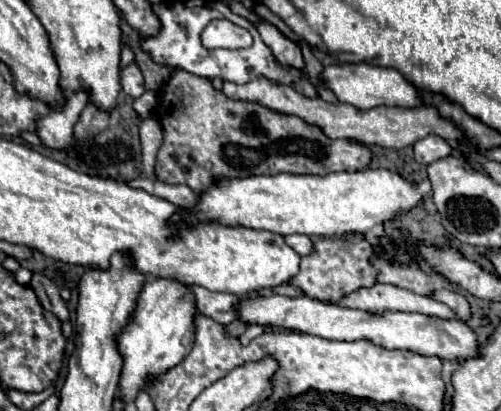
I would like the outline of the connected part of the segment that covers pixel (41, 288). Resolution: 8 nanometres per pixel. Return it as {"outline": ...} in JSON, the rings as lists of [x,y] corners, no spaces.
{"outline":[[[33,274],[31,288],[35,290],[35,294],[37,294],[37,298],[45,310],[53,312],[61,322],[69,320],[69,310],[67,310],[63,298],[59,296],[59,288],[55,286],[55,282],[51,282],[43,274]]]}

